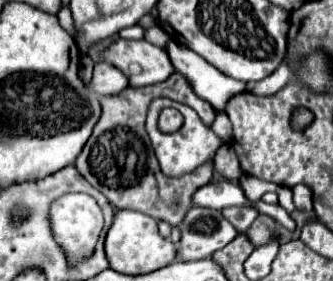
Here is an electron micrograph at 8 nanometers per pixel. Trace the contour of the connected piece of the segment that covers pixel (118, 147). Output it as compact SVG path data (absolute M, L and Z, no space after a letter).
M175 72L173 78L169 78L169 82L145 88L129 88L125 90L125 94L121 94L121 98L101 98L101 122L95 126L83 152L77 156L75 166L93 188L97 188L105 198L109 198L109 202L115 208L137 210L177 228L183 222L189 208L193 206L193 194L213 178L213 160L199 166L193 174L181 178L167 178L161 172L157 172L159 166L155 164L155 152L145 132L145 118L151 100L161 96L191 106L205 126L211 126L215 120L217 112L205 100L195 96L185 76Z

